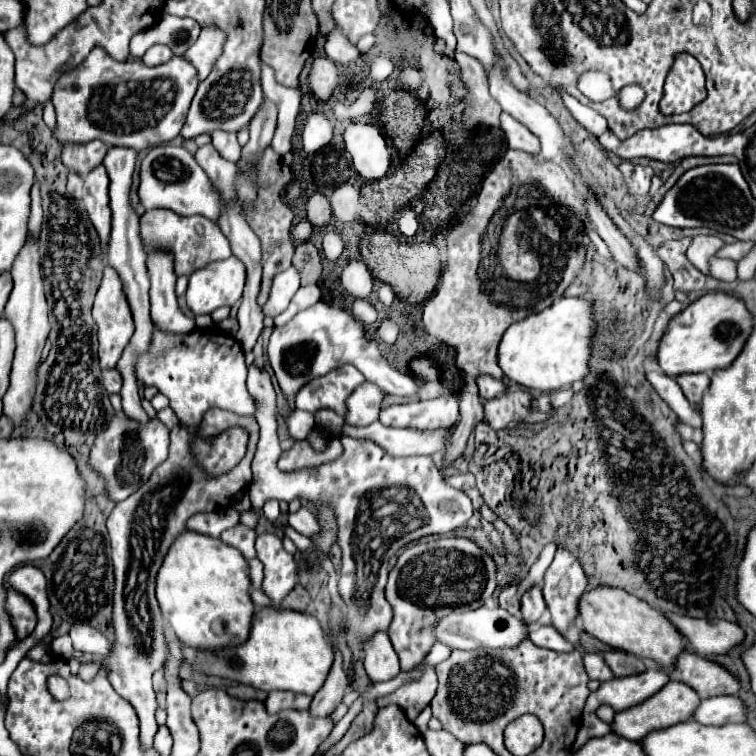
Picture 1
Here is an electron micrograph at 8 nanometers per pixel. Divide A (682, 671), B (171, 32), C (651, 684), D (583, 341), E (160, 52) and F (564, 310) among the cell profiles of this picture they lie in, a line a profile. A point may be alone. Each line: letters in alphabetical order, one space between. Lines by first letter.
A
B
C
D F
E

